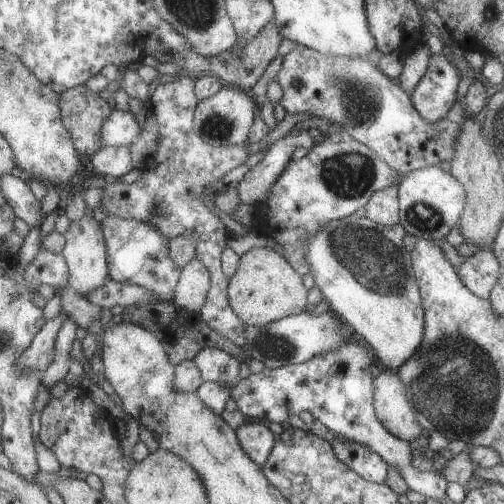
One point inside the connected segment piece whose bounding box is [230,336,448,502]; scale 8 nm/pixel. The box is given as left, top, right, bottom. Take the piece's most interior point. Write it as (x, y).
(336, 387)

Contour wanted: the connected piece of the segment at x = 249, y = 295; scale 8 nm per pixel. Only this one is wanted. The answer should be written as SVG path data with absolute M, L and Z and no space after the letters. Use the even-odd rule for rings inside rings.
M254 247L239 258L237 271L228 280L229 307L244 325L258 326L304 311L307 290L301 276L283 256L269 248Z

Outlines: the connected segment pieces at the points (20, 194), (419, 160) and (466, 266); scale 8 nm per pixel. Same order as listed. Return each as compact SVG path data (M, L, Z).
M3 174L1 190L19 219L33 228L43 224L46 216L43 214L43 204L35 198L31 186L25 180L15 178L11 174Z
M295 44L295 48L289 54L282 56L281 68L275 76L275 81L281 86L283 96L279 104L286 113L296 114L305 112L310 116L325 118L341 128L346 138L367 146L377 154L382 161L392 170L402 176L416 169L423 169L441 162L449 162L453 158L453 146L459 134L459 124L443 118L437 122L425 122L421 116L413 110L409 93L401 90L397 82L391 82L378 66L378 51L365 58L349 58L345 56L321 56L321 54Z
M475 250L473 255L465 257L456 272L459 281L478 298L488 299L493 284L497 282L499 262L490 250Z

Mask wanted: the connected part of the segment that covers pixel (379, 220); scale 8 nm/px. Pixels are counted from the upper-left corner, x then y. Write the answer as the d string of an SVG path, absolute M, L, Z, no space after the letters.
M389 186L375 192L364 205L365 217L379 226L398 223L398 186Z

